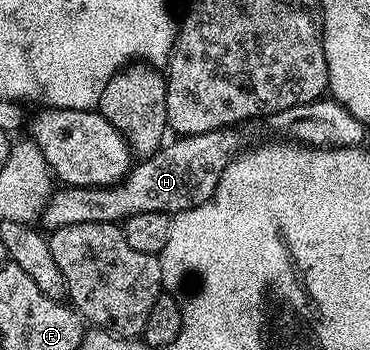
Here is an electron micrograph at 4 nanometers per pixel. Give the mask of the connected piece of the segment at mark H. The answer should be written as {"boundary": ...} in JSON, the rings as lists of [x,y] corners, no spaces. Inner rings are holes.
{"boundary":[[[229,127],[195,136],[178,136],[175,144],[167,143],[153,156],[135,163],[123,180],[111,184],[109,188],[63,187],[63,192],[58,190],[50,196],[41,214],[41,223],[46,223],[47,229],[53,230],[84,222],[113,224],[126,220],[132,214],[145,212],[177,214],[192,210],[213,198],[222,172],[243,147],[241,138],[234,132],[237,131]]]}

